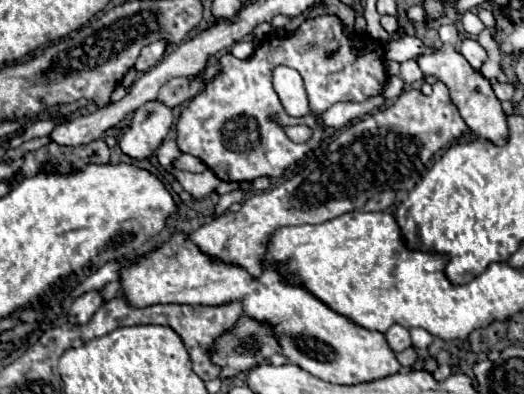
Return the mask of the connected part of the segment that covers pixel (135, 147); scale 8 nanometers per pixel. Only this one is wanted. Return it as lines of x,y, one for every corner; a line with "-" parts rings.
147,101
141,105
131,119
129,129
119,139
121,151
131,159
149,159
159,149
163,139
167,137
173,119
175,109
167,107
161,101

